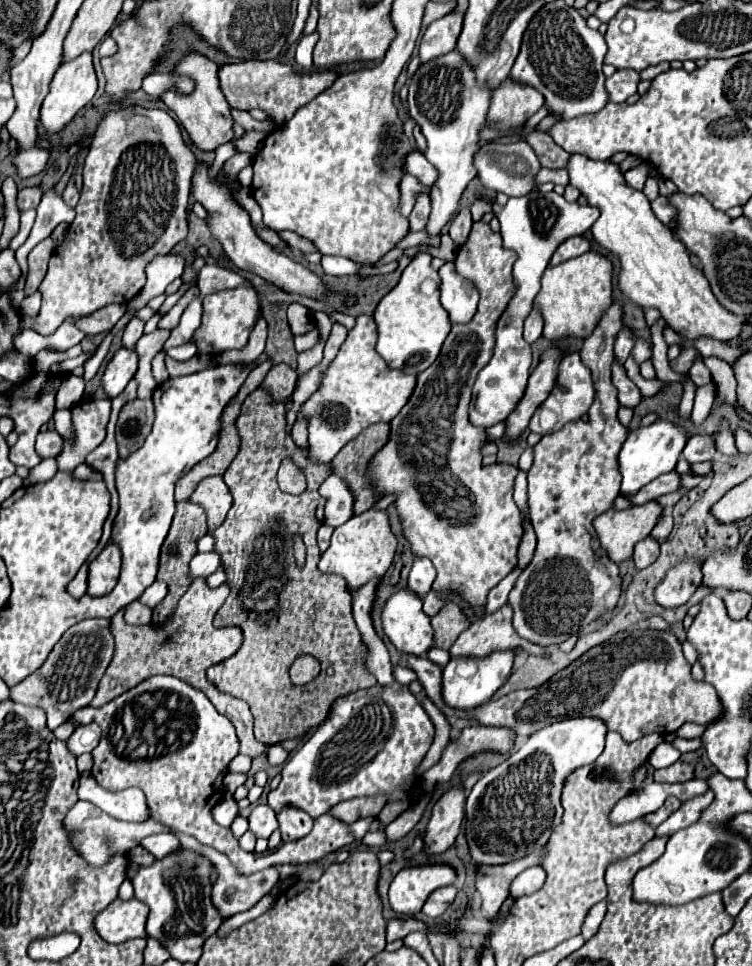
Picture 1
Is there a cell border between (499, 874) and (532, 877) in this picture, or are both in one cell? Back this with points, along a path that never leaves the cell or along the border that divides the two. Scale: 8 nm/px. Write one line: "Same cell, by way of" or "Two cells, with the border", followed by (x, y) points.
Two cells, with the border (511, 895), (511, 884), (514, 882), (514, 879), (519, 875), (519, 872), (525, 871), (528, 867), (537, 864)

